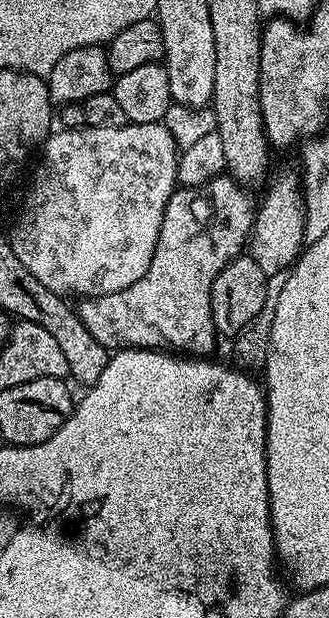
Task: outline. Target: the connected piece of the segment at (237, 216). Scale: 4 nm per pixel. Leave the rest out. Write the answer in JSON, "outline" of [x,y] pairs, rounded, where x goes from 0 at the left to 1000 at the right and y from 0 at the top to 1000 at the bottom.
{"outline":[[[657,285],[644,288],[638,294],[617,296],[614,301],[535,306],[514,324],[514,330],[502,337],[502,350],[489,356],[489,375],[477,382],[477,401],[465,408],[465,421],[453,427],[441,447],[429,447],[429,453],[416,453],[416,460],[404,460],[368,472],[343,472],[307,482],[271,482],[243,487],[243,495],[234,495],[240,516],[252,519],[258,531],[283,544],[289,555],[337,570],[359,570],[377,563],[395,563],[401,566],[553,570],[568,576],[650,574],[641,573],[653,566],[653,515],[641,510],[641,468],[660,463],[660,451],[672,434],[684,434],[684,427],[696,427],[711,417],[729,416],[729,413],[742,409],[745,400],[754,396],[763,383],[763,369],[775,362],[781,333],[772,325],[763,328],[763,320],[751,314],[760,312],[699,285]]]}

